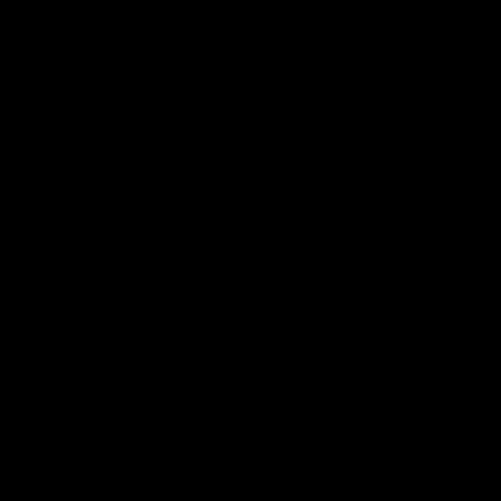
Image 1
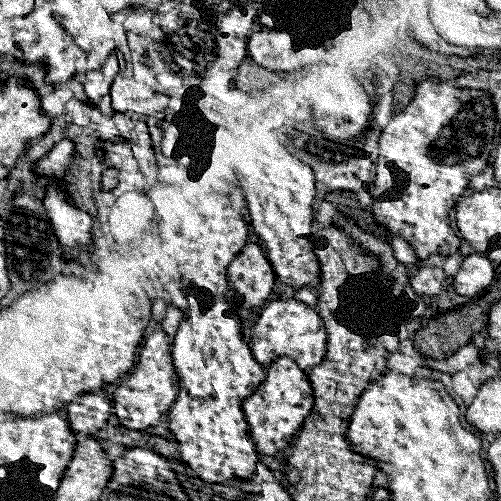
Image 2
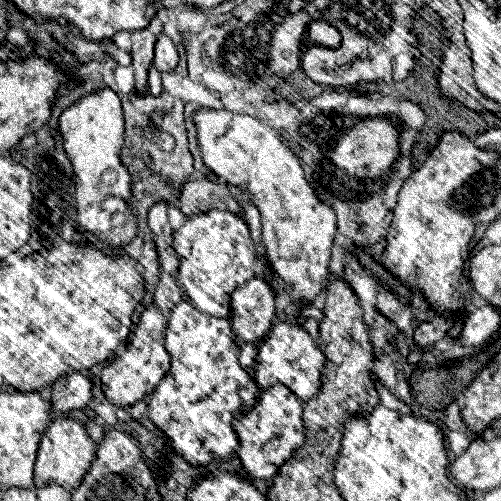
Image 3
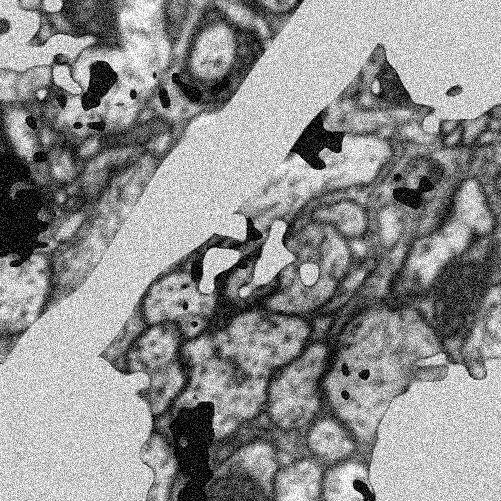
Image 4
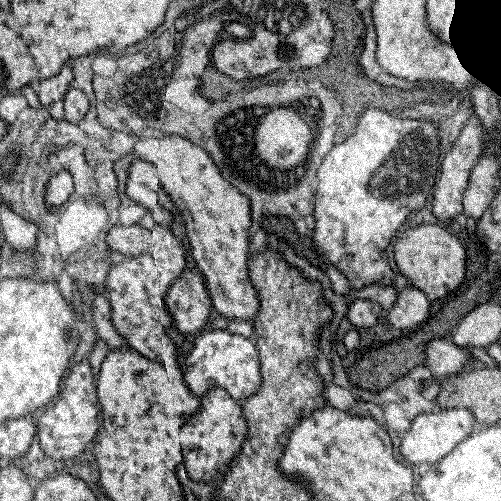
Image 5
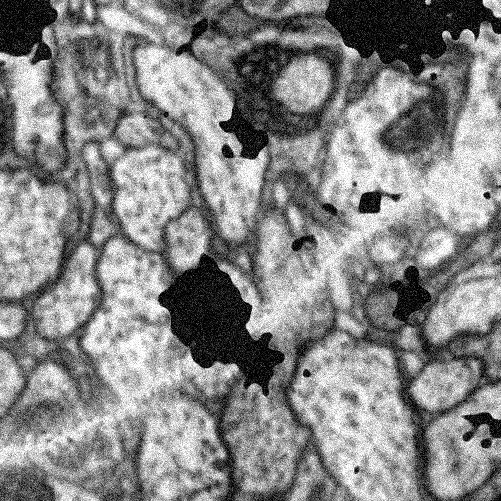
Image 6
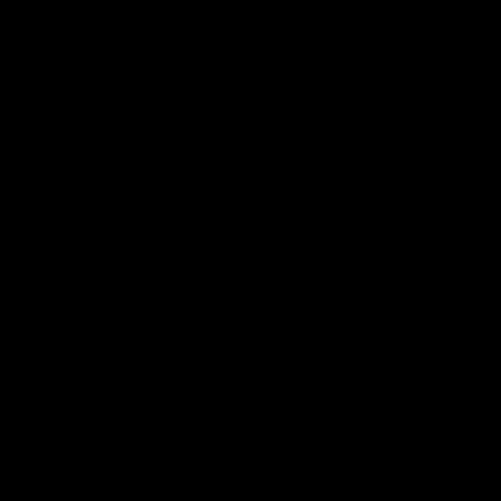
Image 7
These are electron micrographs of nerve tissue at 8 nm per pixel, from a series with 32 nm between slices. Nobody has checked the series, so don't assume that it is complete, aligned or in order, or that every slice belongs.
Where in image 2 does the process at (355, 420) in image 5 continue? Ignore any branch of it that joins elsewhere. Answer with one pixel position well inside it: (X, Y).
(413, 428)

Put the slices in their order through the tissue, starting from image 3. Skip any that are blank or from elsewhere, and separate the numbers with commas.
3, 6, 4, 2, 5

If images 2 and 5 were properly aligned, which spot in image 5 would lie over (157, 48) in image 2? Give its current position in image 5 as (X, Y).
(121, 91)

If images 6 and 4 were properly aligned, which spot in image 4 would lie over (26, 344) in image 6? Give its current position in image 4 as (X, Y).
(296, 444)

